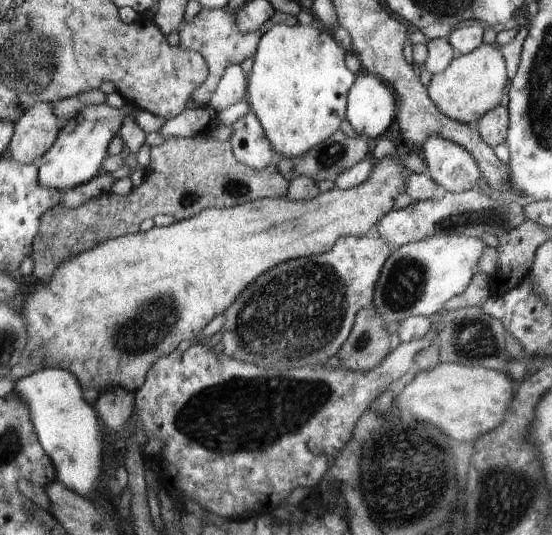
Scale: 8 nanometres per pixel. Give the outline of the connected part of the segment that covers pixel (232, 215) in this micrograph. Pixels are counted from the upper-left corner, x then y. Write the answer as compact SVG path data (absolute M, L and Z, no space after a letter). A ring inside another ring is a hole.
M403 146L393 156L387 156L379 161L376 161L375 171L373 175L359 187L354 187L348 190L339 188L332 189L328 192L321 192L315 199L307 201L289 200L288 198L265 198L255 200L246 204L241 204L230 208L207 208L199 212L195 217L188 220L178 220L177 223L169 227L154 227L145 233L138 232L133 235L126 235L125 237L118 237L116 239L108 239L103 243L96 245L93 249L88 251L78 252L74 257L65 260L60 267L52 273L52 279L48 283L39 283L35 281L30 295L24 296L24 303L22 303L22 317L24 317L24 327L26 327L26 335L28 335L28 347L26 352L29 353L36 346L44 349L44 359L42 365L46 367L62 367L62 369L69 370L78 379L82 390L99 389L106 390L108 387L124 387L126 391L136 393L139 388L144 385L149 368L154 365L154 362L164 355L170 355L172 351L178 350L178 345L186 339L186 341L198 341L202 336L202 331L210 321L223 315L226 309L238 298L238 295L248 287L254 279L270 270L270 267L290 261L290 259L299 259L305 256L312 256L322 254L323 252L331 251L334 243L345 236L355 237L369 237L375 234L375 228L379 220L387 215L394 205L395 198L400 193L405 193L405 175L408 171L402 168L397 161L397 157L404 152L410 152L409 147Z

